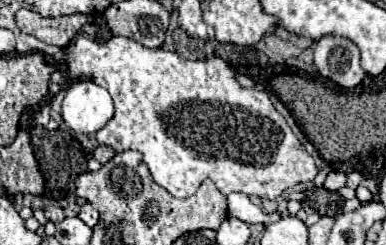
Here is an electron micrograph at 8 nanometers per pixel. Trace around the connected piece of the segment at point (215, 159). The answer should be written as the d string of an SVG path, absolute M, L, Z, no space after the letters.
M77 32L71 42L61 48L61 56L67 64L69 80L87 78L89 72L89 78L109 90L115 102L115 116L95 134L97 142L111 146L115 154L125 150L141 152L153 180L177 198L193 196L201 182L211 178L223 196L243 192L247 196L275 200L287 188L311 182L319 172L311 154L301 146L285 118L271 104L269 94L255 88L241 88L235 70L223 58L213 56L191 62L163 48L145 48L137 40L125 36L113 36L105 44L97 44L83 32Z

